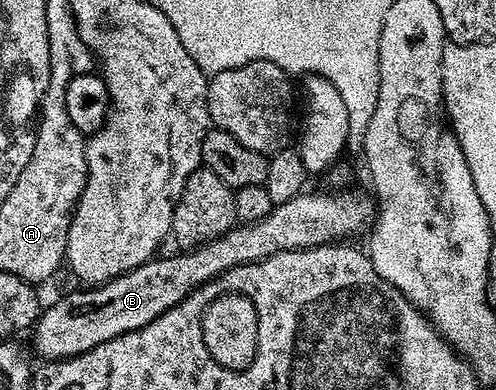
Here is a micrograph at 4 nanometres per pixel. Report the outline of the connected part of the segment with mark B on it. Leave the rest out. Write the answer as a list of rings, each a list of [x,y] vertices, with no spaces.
[[[331,189],[328,195],[323,191],[300,193],[284,203],[274,204],[271,212],[252,223],[239,223],[221,237],[204,243],[202,247],[180,250],[180,255],[167,255],[150,259],[140,267],[134,267],[124,275],[113,277],[108,283],[88,286],[83,291],[71,291],[60,297],[56,303],[42,308],[35,321],[34,354],[40,355],[40,360],[54,361],[56,359],[72,359],[75,355],[85,353],[105,341],[113,341],[113,337],[121,337],[125,333],[133,333],[145,325],[149,325],[157,317],[161,317],[169,309],[173,309],[187,295],[193,294],[201,287],[206,287],[212,279],[218,279],[229,269],[241,267],[245,263],[256,263],[278,251],[304,251],[307,247],[326,247],[347,241],[350,235],[359,235],[368,230],[375,222],[377,203],[366,190]]]

